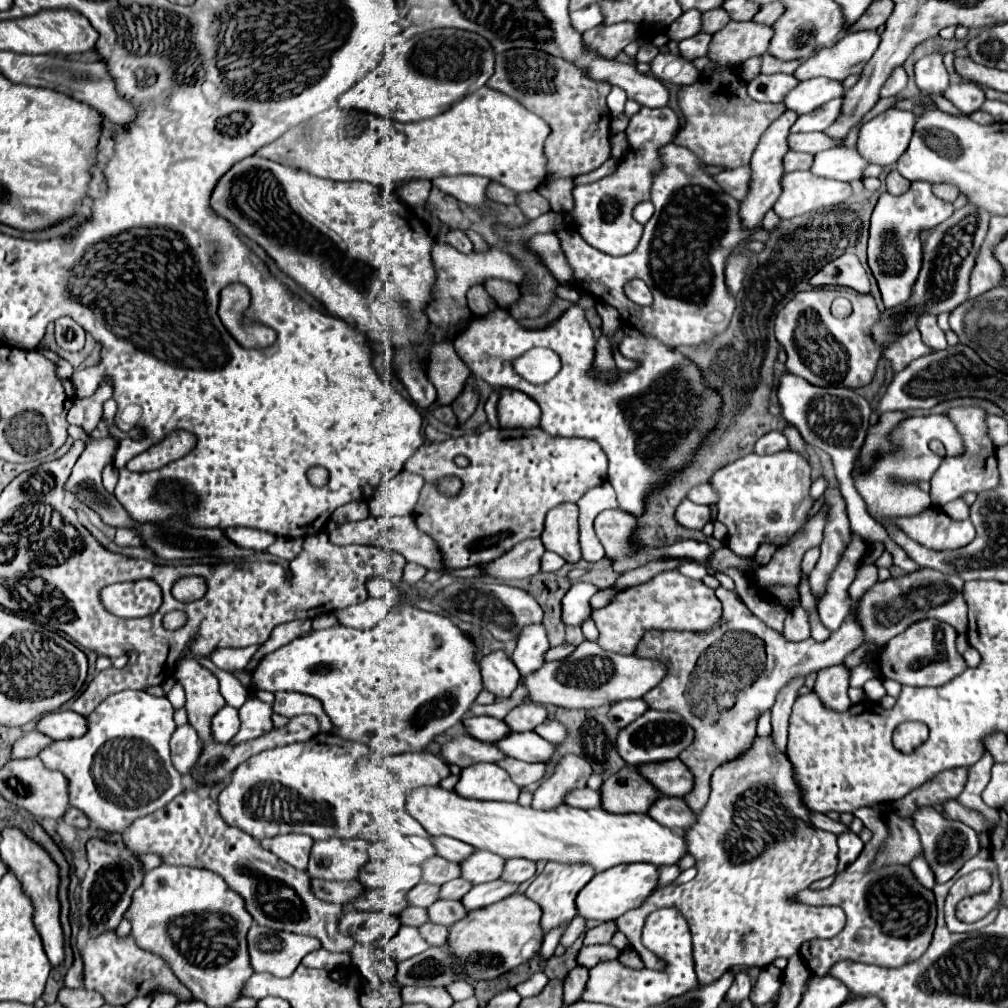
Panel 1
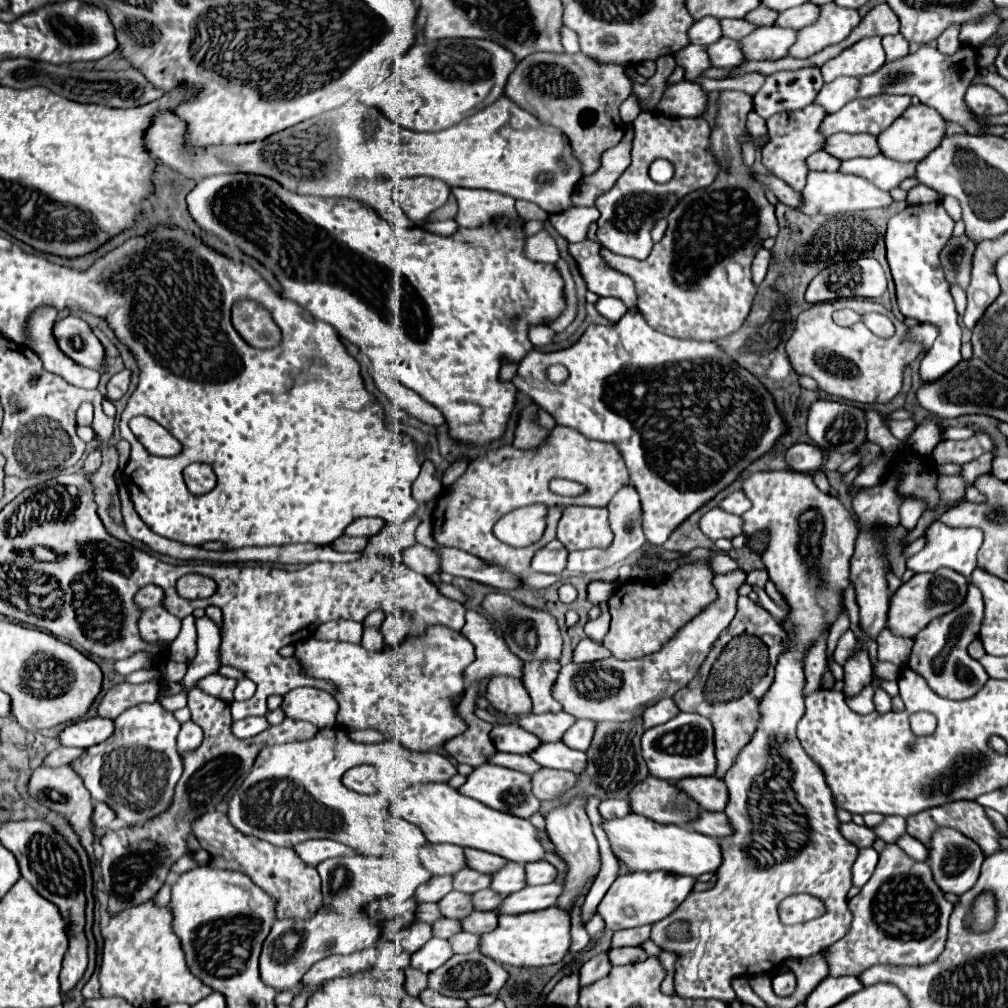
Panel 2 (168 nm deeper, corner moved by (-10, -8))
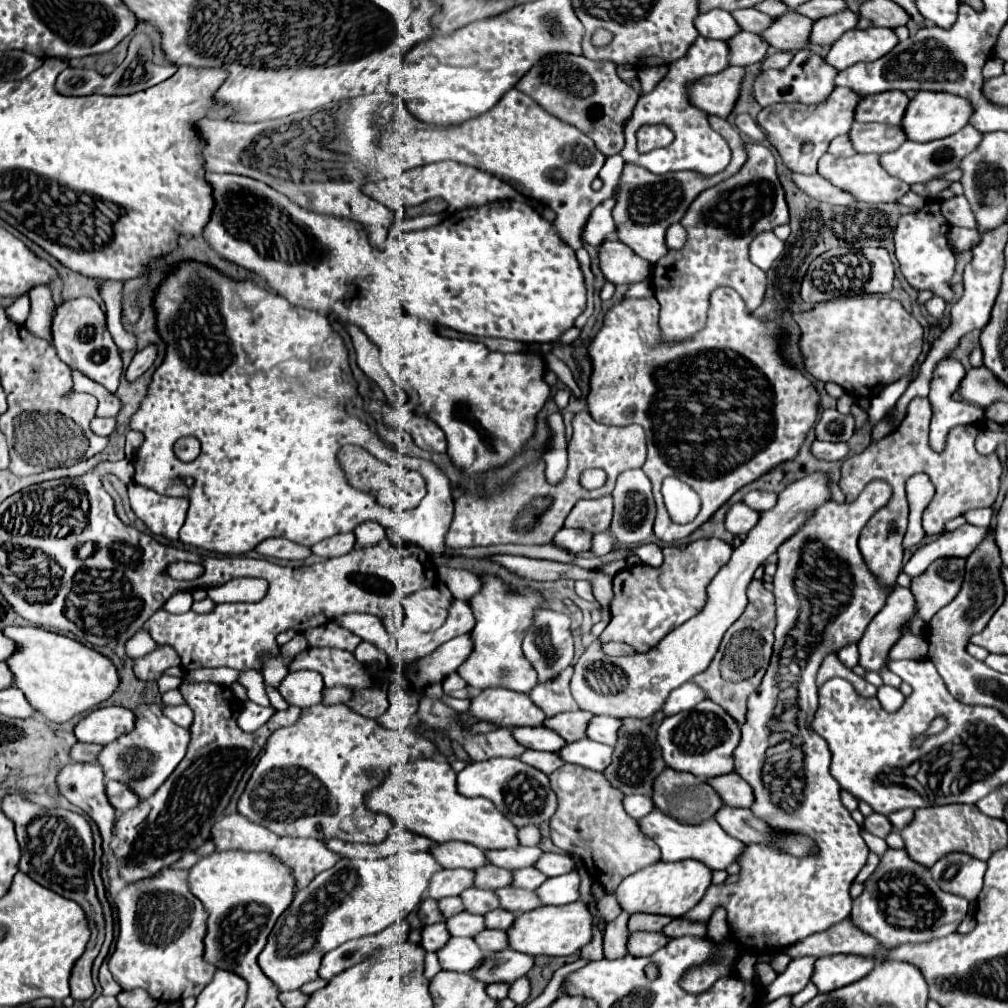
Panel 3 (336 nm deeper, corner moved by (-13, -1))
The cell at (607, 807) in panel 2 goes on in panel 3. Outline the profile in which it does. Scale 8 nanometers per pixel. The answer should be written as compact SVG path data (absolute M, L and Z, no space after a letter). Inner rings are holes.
M626 795L622 805L624 805L624 811L634 819L642 819L646 813L650 813L654 809L652 799L644 797L644 795Z

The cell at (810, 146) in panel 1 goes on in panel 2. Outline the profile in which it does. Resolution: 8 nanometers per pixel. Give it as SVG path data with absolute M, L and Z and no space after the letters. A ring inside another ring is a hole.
M833 134L825 142L825 150L839 160L851 160L859 156L869 158L881 152L873 134Z

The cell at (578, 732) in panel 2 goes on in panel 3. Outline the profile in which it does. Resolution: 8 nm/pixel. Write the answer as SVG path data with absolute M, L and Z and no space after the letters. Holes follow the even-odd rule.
M596 715L588 721L586 737L592 739L592 741L598 741L598 743L614 745L618 725L620 725L620 719L614 719L614 717L608 717L608 715Z

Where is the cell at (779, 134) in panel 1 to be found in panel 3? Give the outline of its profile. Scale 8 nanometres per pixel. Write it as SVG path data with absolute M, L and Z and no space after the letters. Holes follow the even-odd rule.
M834 89L830 93L830 97L818 105L802 105L802 103L776 103L776 105L770 105L766 109L762 109L758 113L758 125L762 129L766 129L768 133L768 139L770 143L778 149L784 165L794 171L794 173L804 173L804 175L814 175L816 173L816 163L818 159L826 153L828 149L828 143L838 137L838 135L846 135L850 131L850 125L852 125L852 117L854 117L854 105L858 103L860 99L856 97L854 91L850 89Z

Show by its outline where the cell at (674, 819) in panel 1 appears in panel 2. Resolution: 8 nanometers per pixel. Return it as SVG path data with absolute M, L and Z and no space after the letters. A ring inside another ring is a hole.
M703 810L699 814L699 818L689 824L689 828L697 830L701 834L707 834L707 836L715 836L715 838L731 836L731 832L733 832L731 822L727 820L727 816L723 812L707 812L707 810Z

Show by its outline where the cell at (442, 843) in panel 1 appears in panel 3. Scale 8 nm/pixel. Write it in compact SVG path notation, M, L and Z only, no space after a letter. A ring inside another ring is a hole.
M518 847L518 849L498 849L498 851L486 851L488 863L504 869L522 869L534 865L538 857L542 855L540 847Z

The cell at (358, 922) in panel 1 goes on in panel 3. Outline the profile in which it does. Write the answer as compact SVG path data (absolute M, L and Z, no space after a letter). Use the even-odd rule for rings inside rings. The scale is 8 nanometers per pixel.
M440 921L440 923L426 925L422 929L422 941L420 941L420 945L424 947L424 951L438 951L448 939L450 939L450 933L446 929L446 923Z

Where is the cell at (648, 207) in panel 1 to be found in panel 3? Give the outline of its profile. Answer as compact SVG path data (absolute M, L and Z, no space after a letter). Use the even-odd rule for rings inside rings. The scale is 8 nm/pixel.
M672 223L666 231L666 245L668 247L682 247L686 239L686 231L682 229L680 223Z

